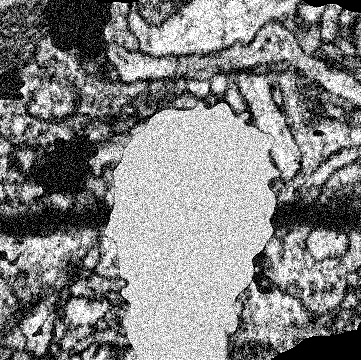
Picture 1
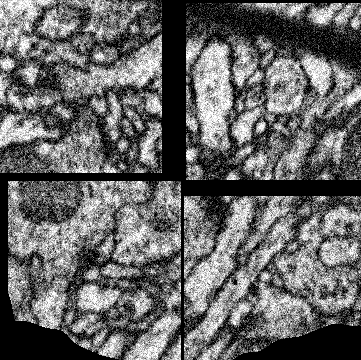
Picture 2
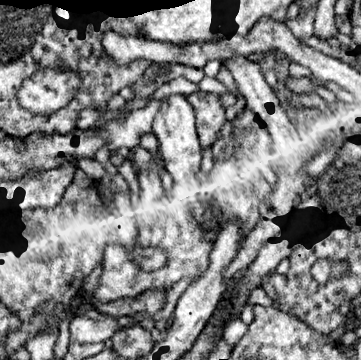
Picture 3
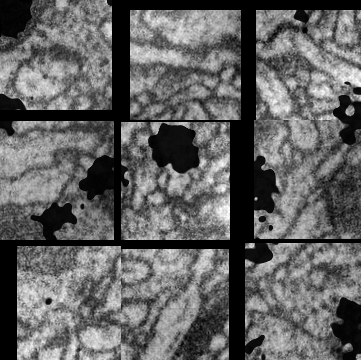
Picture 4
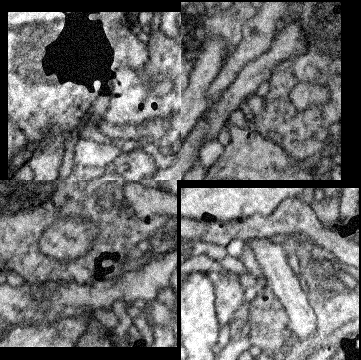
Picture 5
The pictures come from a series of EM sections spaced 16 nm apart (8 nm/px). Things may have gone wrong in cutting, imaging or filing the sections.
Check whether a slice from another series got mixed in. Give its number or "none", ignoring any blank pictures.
none

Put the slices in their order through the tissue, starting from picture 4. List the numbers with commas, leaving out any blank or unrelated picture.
4, 3, 5, 1, 2

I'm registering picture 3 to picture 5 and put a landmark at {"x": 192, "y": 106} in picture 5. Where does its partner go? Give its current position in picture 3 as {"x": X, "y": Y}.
{"x": 213, "y": 286}

